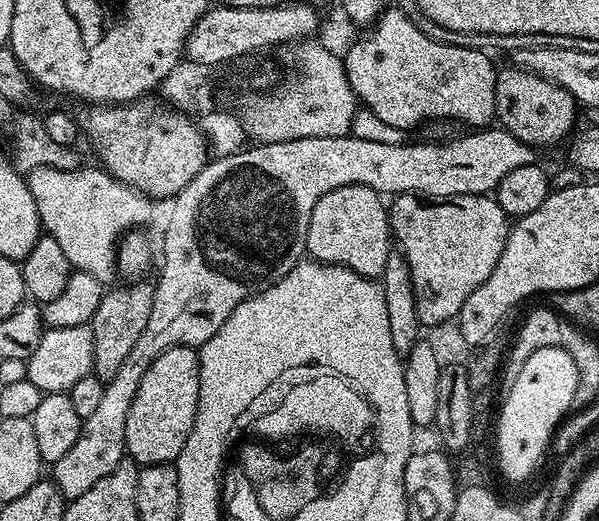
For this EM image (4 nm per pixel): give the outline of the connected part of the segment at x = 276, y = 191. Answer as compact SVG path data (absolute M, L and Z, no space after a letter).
M481 127L476 131L469 131L466 137L459 137L455 141L445 141L442 145L410 145L410 143L404 143L387 146L384 143L371 143L370 140L346 135L343 137L308 137L307 139L291 139L290 141L270 141L257 143L252 147L254 149L245 147L240 152L233 153L228 157L218 156L216 159L210 160L206 164L205 172L195 175L195 179L191 179L191 183L187 183L187 187L172 198L173 210L169 213L169 222L165 225L165 242L161 245L161 274L158 275L157 281L155 280L151 315L147 315L147 327L143 327L143 335L139 335L139 339L135 339L135 347L131 347L127 359L123 359L123 367L119 367L119 371L115 371L115 375L105 381L105 390L101 401L95 412L82 420L81 434L79 439L75 439L71 451L67 451L67 455L63 455L63 459L52 462L51 480L57 486L62 497L72 499L83 495L83 491L95 487L95 483L99 483L99 479L103 479L103 475L111 475L111 471L115 471L117 464L126 460L127 411L131 411L135 391L139 387L143 375L147 375L147 367L151 367L151 363L155 363L155 359L159 359L159 355L163 355L163 351L171 351L171 347L179 347L180 345L200 347L203 343L207 343L207 339L211 339L211 335L215 335L215 331L219 331L219 327L223 327L223 323L227 323L227 319L233 314L235 307L239 307L241 301L246 301L249 297L263 292L264 289L270 289L276 281L286 277L302 261L306 256L305 240L307 239L307 227L311 223L311 211L315 211L315 203L319 203L319 199L323 199L323 195L327 195L327 191L335 191L339 187L347 187L348 185L362 185L363 187L371 187L382 195L416 193L426 199L444 199L459 195L489 195L496 190L497 184L503 179L503 175L515 171L515 167L531 165L535 161L535 157L533 157L534 146L523 144L515 135L511 135L507 130L500 127Z

